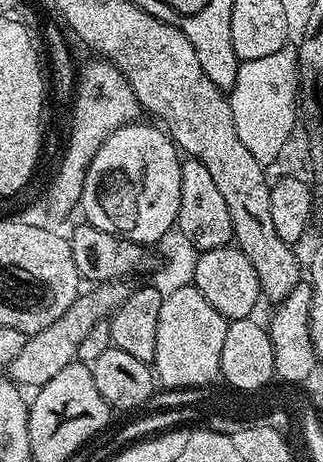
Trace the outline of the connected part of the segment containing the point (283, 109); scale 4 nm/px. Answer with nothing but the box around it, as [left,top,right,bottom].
[228,44,298,164]

